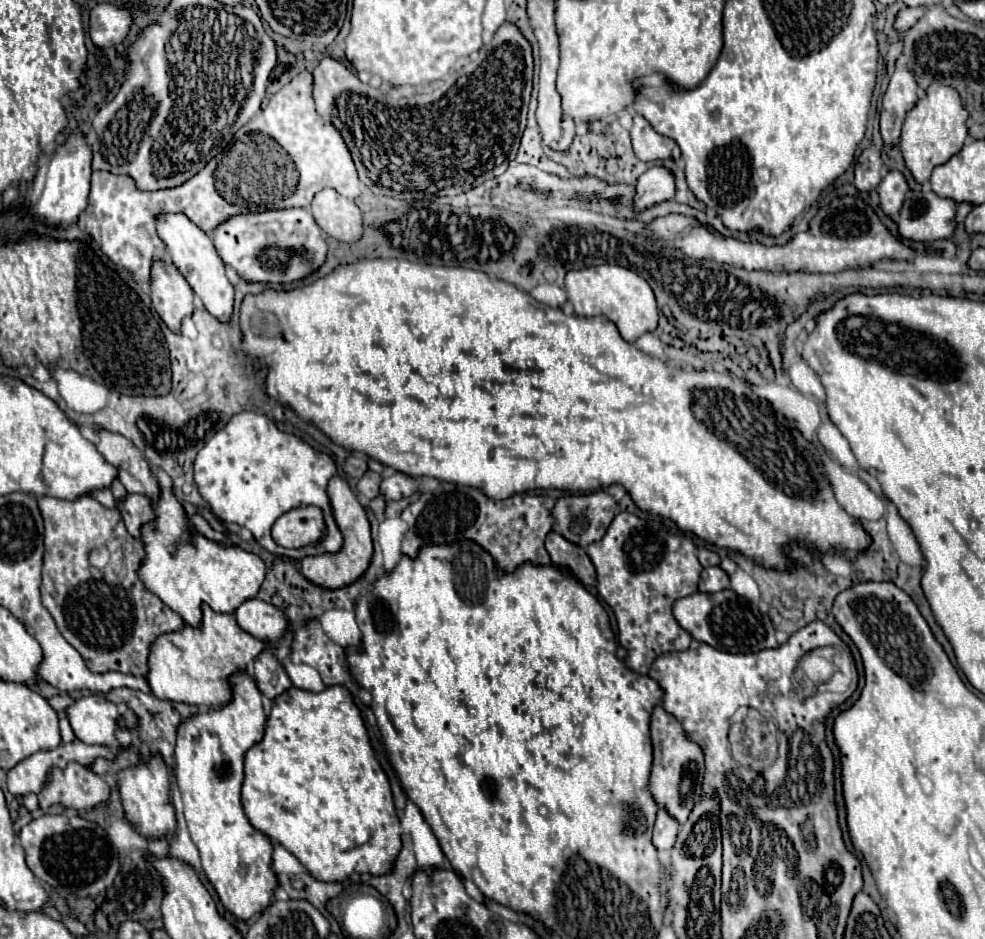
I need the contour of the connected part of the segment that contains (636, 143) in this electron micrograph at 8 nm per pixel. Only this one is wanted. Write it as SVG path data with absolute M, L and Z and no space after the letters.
M635 116L633 128L631 128L631 140L633 140L633 152L639 160L653 162L653 160L665 160L671 158L675 150L675 142L667 136L661 136L653 130L653 126L643 118Z

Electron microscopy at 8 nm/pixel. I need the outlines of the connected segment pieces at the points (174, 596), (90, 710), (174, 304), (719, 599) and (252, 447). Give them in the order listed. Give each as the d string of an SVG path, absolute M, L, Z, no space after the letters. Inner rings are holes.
M161 484L161 494L157 500L151 500L151 508L155 512L155 518L141 524L141 540L145 546L145 558L141 560L141 566L137 570L143 586L159 596L171 610L175 610L187 624L199 624L201 620L201 602L207 602L215 612L231 614L235 608L249 598L255 598L255 592L259 590L259 584L263 584L265 576L265 564L259 556L253 552L247 552L239 546L219 544L215 540L205 538L199 534L193 524L189 522L189 516L185 514L181 502L173 494L171 486Z
M91 694L75 698L75 702L65 712L75 736L85 744L127 748L133 740L131 732L115 724L119 718L117 706L103 696Z
M155 260L151 266L151 300L155 312L171 328L179 330L185 316L193 312L193 290L171 260Z
M721 590L715 594L695 592L685 598L679 598L673 604L673 616L679 626L691 634L691 638L723 652L751 654L779 646L775 640L775 628L771 624L771 618L761 614L757 608L753 608L751 600L741 598L733 590Z
M235 414L199 450L193 472L199 494L209 504L211 512L225 522L235 522L249 528L255 540L275 556L291 556L293 560L303 560L303 556L313 556L315 552L337 552L343 544L327 498L327 482L335 474L335 462L331 460L331 456L315 452L303 440L279 432L275 422L271 422L263 414ZM309 504L319 506L325 512L325 518L331 518L331 530L327 530L325 538L301 550L287 550L275 544L275 540L271 538L273 520L293 508Z

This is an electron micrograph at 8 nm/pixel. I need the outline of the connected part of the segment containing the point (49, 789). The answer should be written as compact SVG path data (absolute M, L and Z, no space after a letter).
M69 762L67 768L51 768L45 786L39 792L41 810L63 804L73 812L89 812L97 804L109 800L111 788L91 770L77 762Z

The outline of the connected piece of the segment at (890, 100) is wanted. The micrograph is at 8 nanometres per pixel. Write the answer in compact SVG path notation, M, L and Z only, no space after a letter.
M903 50L895 62L895 72L889 80L889 88L883 96L881 108L881 134L885 146L899 148L901 124L907 114L907 108L917 100L917 82L909 70L909 56Z

